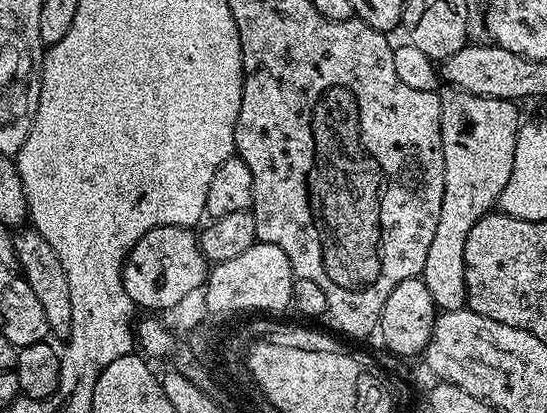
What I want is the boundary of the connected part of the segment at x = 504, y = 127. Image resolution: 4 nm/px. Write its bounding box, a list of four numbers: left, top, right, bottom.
[419,88,523,311]

